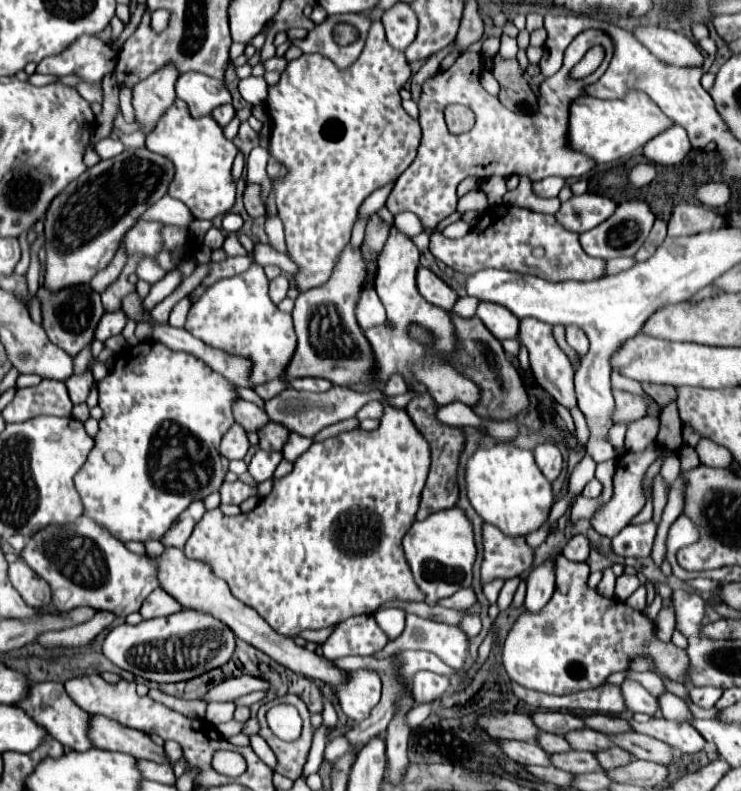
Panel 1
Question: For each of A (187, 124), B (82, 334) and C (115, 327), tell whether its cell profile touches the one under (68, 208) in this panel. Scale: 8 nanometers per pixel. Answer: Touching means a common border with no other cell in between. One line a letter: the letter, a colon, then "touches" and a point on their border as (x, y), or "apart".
A: touches (167, 159)
B: touches (64, 286)
C: apart

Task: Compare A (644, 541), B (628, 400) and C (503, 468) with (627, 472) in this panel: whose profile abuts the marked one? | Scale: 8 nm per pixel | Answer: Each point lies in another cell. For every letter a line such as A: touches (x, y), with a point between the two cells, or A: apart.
A: touches (620, 530)
B: apart
C: apart

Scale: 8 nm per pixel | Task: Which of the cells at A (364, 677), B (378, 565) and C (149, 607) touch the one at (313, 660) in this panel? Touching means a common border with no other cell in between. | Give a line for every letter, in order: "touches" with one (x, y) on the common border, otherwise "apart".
A: touches (344, 682)
B: touches (236, 596)
C: touches (172, 596)

